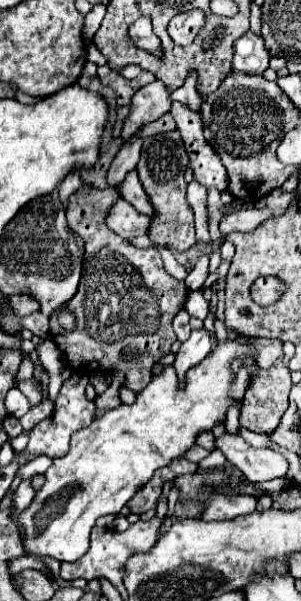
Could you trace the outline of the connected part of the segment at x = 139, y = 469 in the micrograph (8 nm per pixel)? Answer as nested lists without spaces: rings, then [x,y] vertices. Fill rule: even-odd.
[[[243,337],[229,339],[225,343],[219,343],[215,347],[215,353],[207,357],[201,365],[191,369],[187,373],[187,387],[177,389],[177,377],[173,367],[165,367],[163,375],[153,377],[151,383],[137,393],[137,399],[133,405],[119,405],[111,411],[107,411],[103,417],[95,419],[89,427],[83,427],[73,433],[71,445],[67,455],[53,461],[53,465],[45,471],[45,485],[35,493],[35,499],[31,501],[29,509],[25,509],[17,523],[23,529],[23,549],[27,555],[37,557],[53,557],[57,561],[77,561],[83,557],[89,549],[89,533],[95,525],[95,521],[101,515],[119,513],[127,501],[151,479],[155,469],[169,465],[173,459],[181,457],[189,447],[195,445],[195,437],[199,431],[213,429],[219,421],[225,419],[225,413],[231,403],[243,399],[251,375],[241,367],[237,377],[231,377],[229,361],[233,357],[241,355],[243,359],[249,359],[249,347]]]

